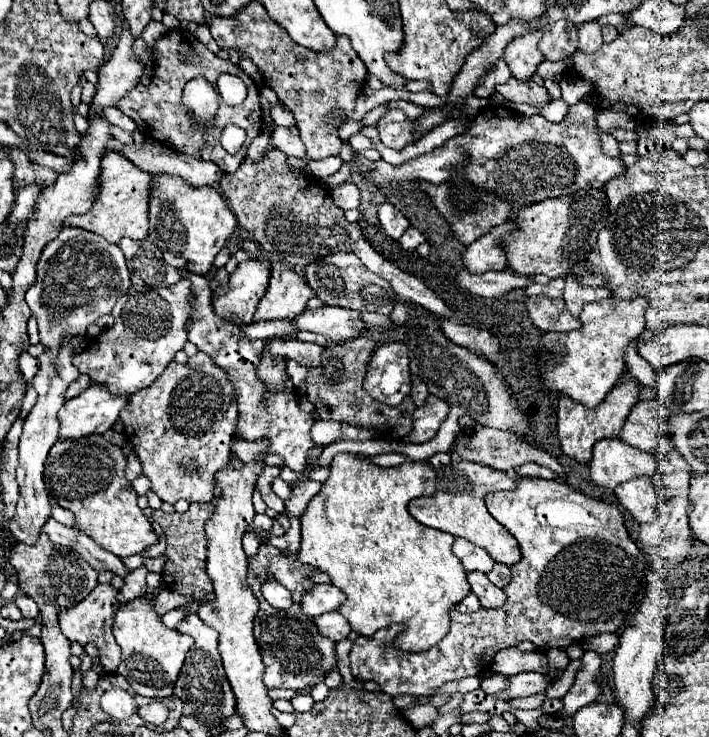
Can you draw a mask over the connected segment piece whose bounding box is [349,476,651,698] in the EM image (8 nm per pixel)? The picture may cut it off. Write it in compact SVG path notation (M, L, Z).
M517 480L517 490L487 494L487 510L491 516L503 524L513 538L519 542L523 558L511 566L511 582L505 588L507 602L501 608L485 610L479 608L471 614L461 614L451 608L451 630L449 634L425 652L405 652L395 640L397 634L405 630L403 624L391 624L375 632L373 636L359 636L351 648L351 674L361 682L375 680L383 692L389 696L431 696L447 682L461 680L465 676L479 676L485 672L499 650L517 646L519 642L533 642L539 650L567 648L571 644L583 642L589 636L599 636L605 632L617 634L629 620L629 606L639 606L647 592L647 574L651 572L647 558L629 538L623 514L603 500L591 498L573 490L567 482L557 480Z

